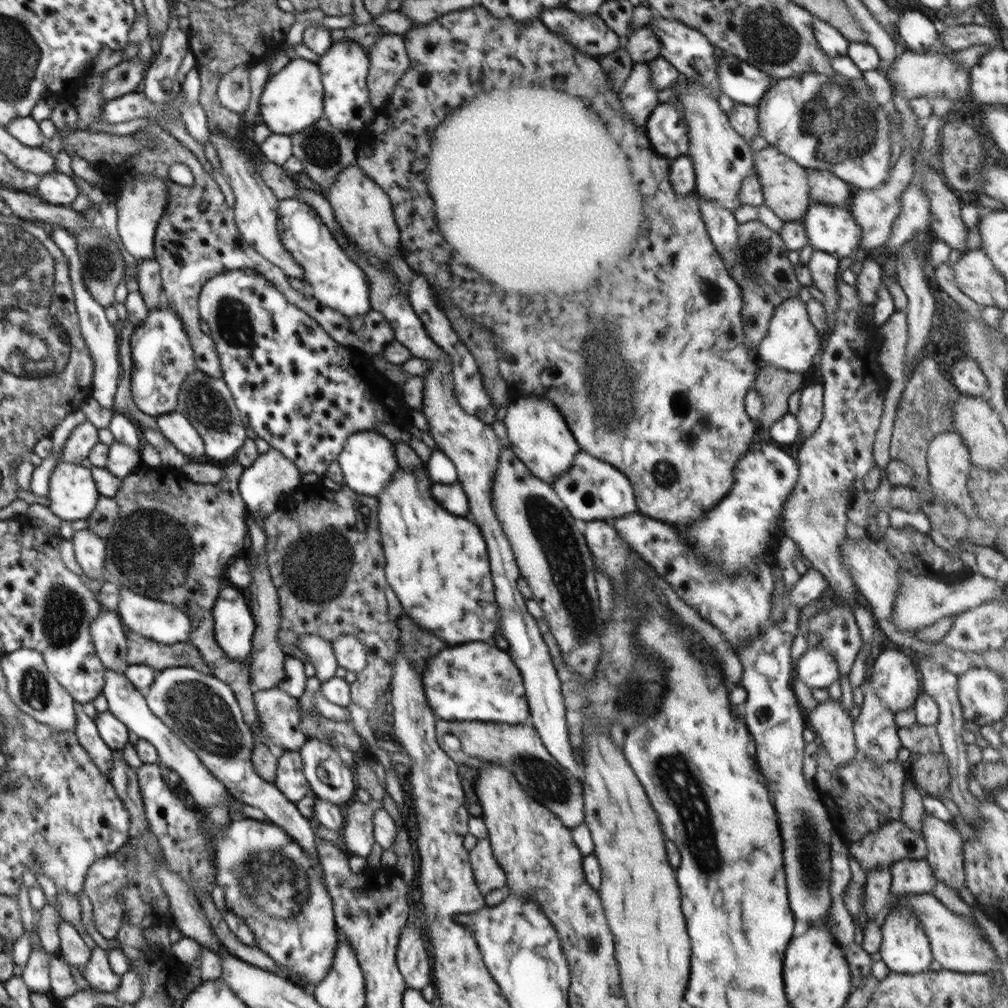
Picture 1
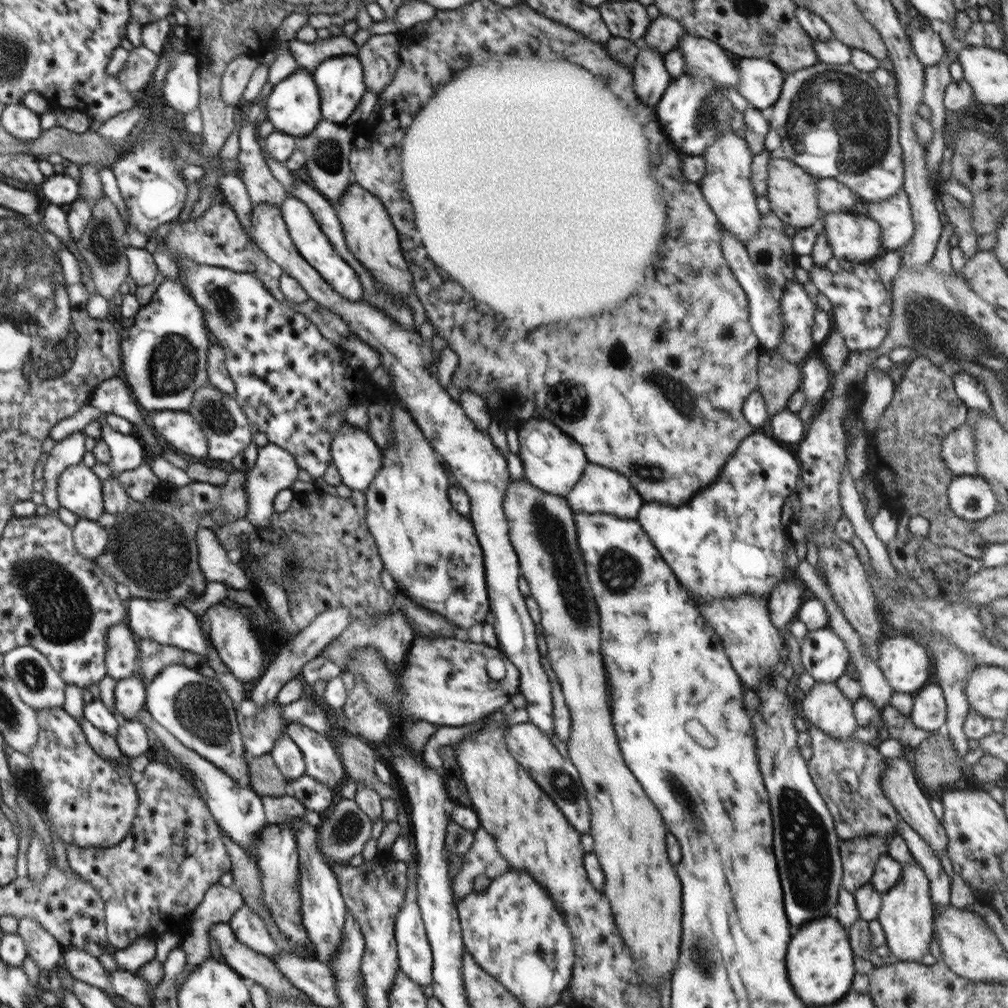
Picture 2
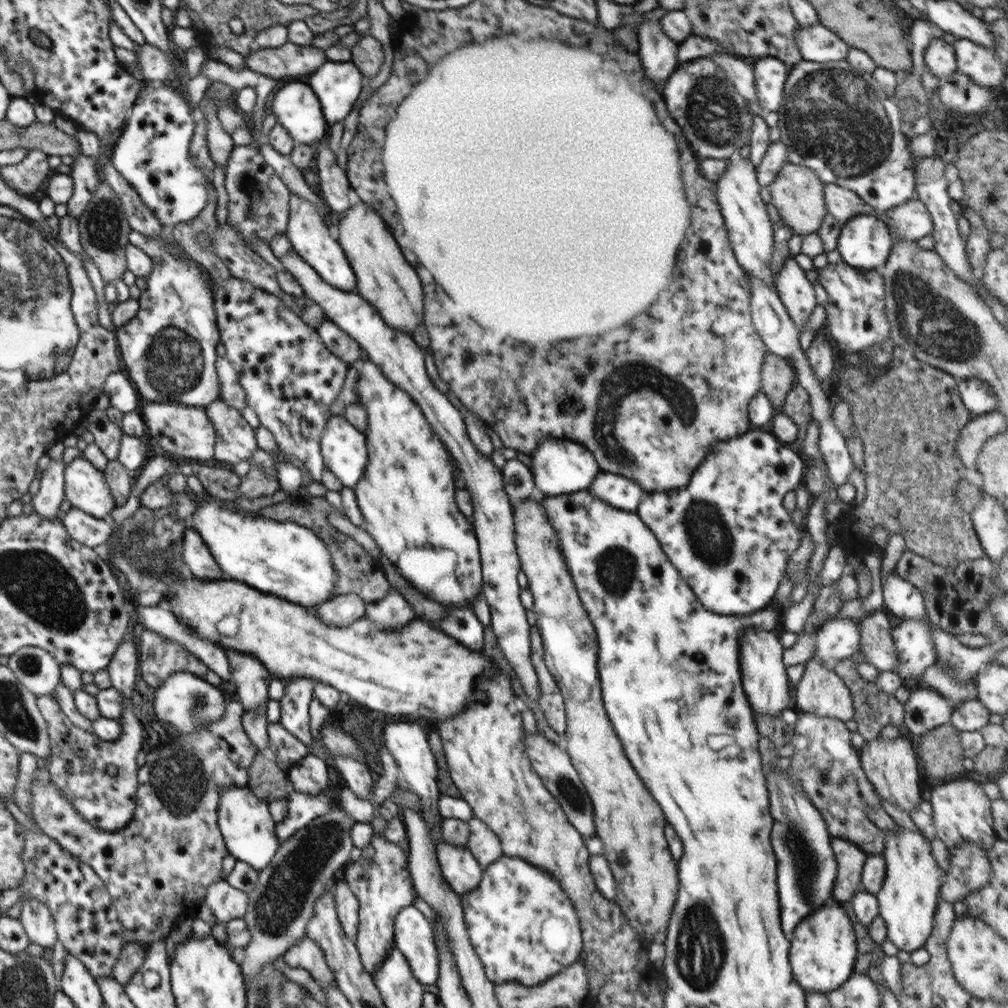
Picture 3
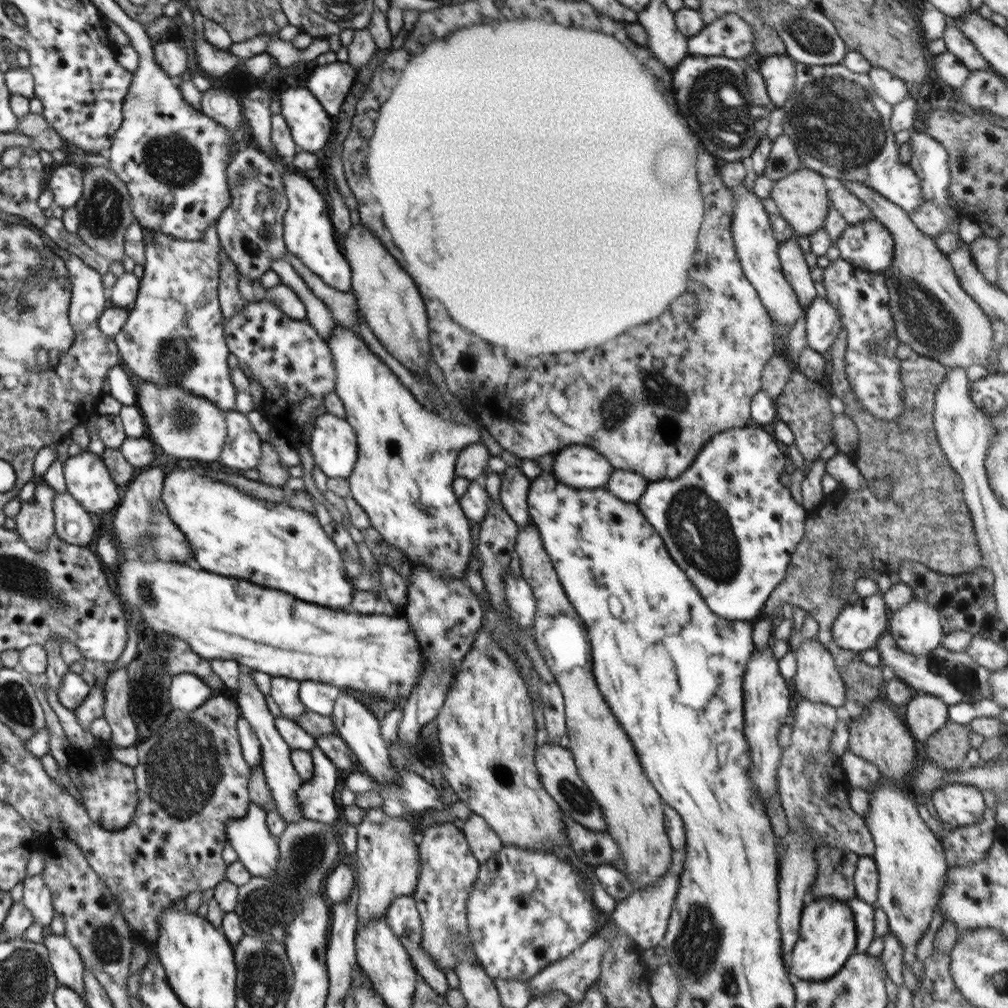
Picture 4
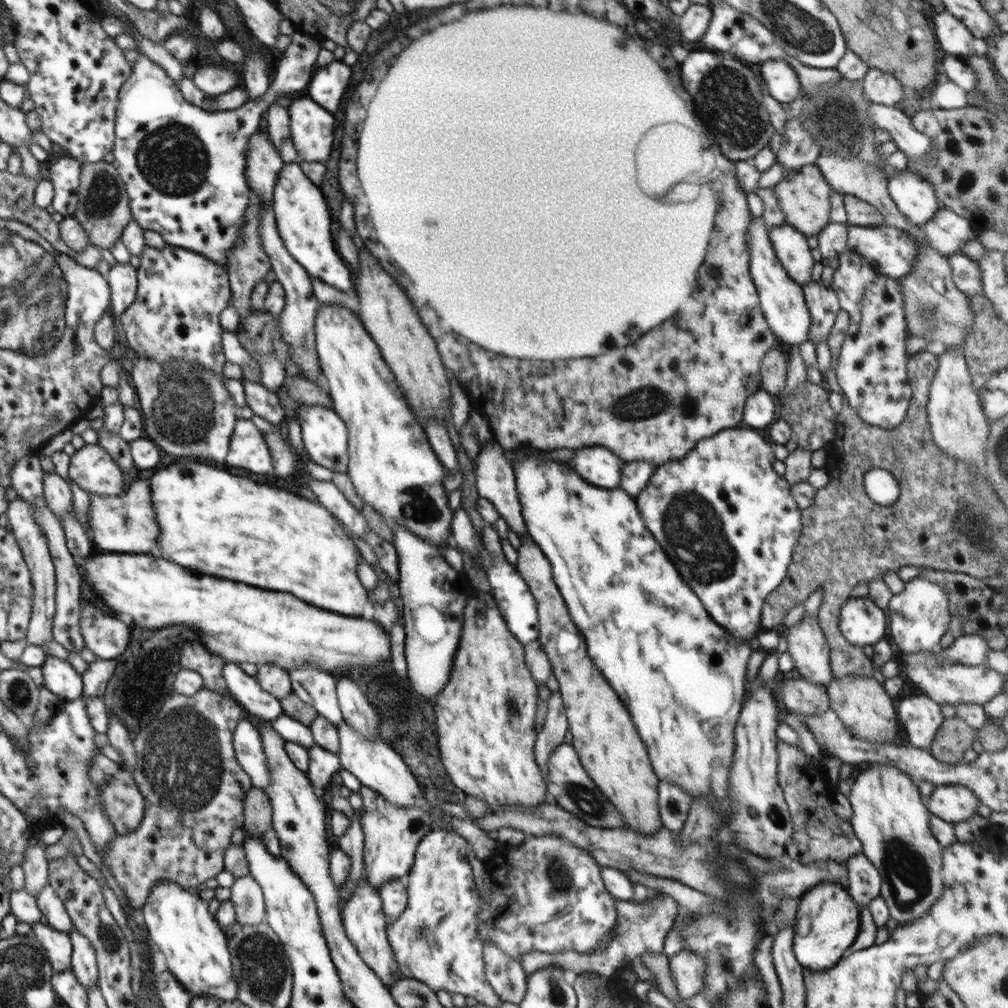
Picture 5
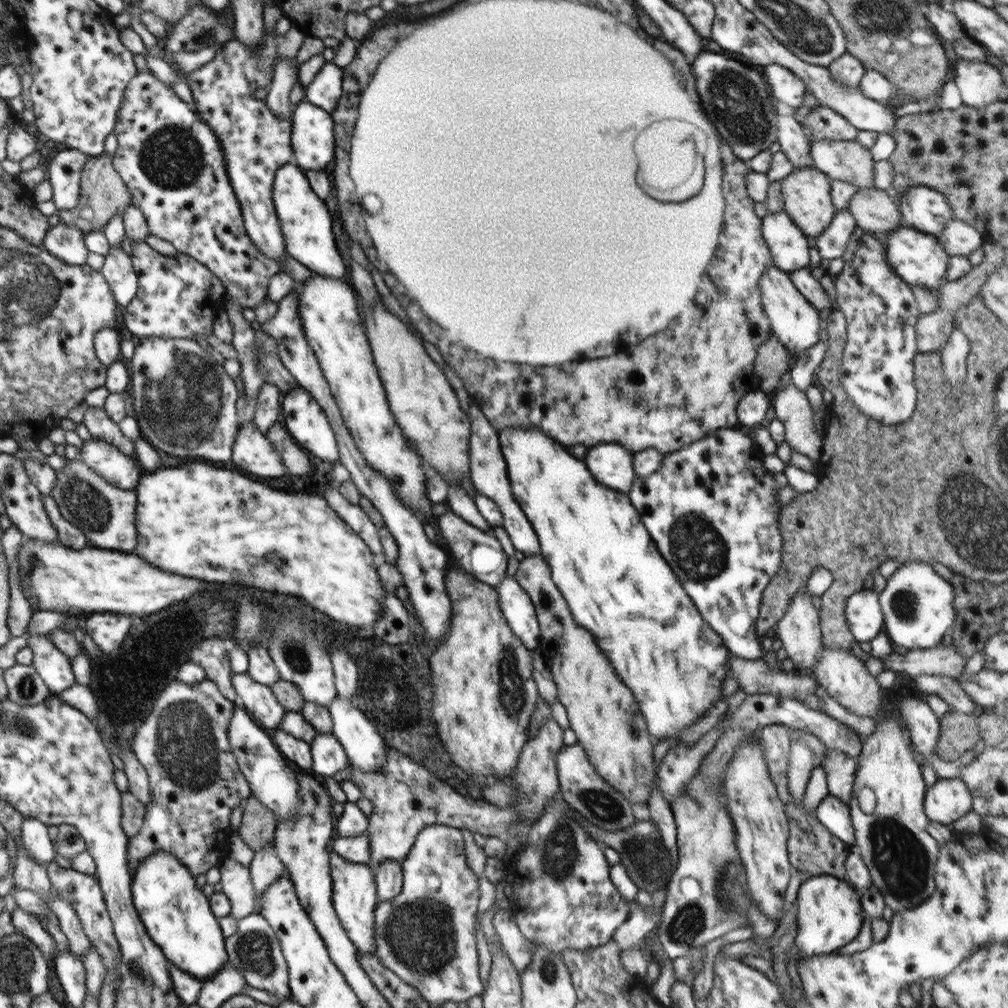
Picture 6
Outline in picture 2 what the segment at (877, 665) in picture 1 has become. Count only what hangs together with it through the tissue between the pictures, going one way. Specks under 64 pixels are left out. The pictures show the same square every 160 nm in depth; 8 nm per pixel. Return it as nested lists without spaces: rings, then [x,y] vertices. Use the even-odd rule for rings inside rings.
[[[890,634],[880,645],[877,665],[893,692],[914,695],[930,678],[933,663],[927,649],[911,635]]]

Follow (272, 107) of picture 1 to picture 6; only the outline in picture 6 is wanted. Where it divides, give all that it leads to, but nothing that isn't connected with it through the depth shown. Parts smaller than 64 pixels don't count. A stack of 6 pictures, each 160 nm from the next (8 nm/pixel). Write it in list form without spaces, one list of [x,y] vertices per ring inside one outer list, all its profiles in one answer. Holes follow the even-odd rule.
[[[304,99],[294,107],[290,121],[293,162],[303,170],[324,171],[328,162],[335,159],[335,132],[331,113]]]

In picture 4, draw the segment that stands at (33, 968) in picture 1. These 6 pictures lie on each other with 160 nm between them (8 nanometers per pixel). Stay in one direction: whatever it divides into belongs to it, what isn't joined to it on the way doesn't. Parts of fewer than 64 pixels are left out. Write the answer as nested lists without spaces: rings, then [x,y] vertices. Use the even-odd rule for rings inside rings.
[[[41,873],[24,879],[23,886],[21,903],[32,913],[34,922],[48,931],[50,923],[55,917],[49,886],[46,886]]]

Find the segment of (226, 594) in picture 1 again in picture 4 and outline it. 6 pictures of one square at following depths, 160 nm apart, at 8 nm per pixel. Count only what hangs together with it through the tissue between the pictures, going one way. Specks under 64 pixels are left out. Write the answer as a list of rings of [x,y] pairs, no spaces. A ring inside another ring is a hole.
[[[241,665],[236,703],[239,706],[241,716],[250,723],[250,726],[254,729],[261,742],[262,760],[260,767],[262,774],[266,776],[266,784],[270,787],[272,796],[276,801],[276,810],[280,812],[282,818],[285,818],[287,824],[292,824],[306,819],[301,815],[301,808],[295,797],[297,790],[304,784],[304,781],[298,775],[291,761],[291,748],[286,744],[286,741],[280,736],[278,729],[275,727],[276,718],[272,716],[272,713],[267,707],[265,695],[258,688],[251,674],[253,674],[251,667]]]

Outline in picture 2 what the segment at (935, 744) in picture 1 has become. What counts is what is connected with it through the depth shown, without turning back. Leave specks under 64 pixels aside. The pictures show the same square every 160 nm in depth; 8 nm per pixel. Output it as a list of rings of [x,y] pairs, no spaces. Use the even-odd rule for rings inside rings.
[[[887,704],[887,707],[883,710],[881,718],[884,722],[885,737],[899,740],[908,752],[930,735],[929,731],[916,728],[909,715],[898,712],[890,704]]]

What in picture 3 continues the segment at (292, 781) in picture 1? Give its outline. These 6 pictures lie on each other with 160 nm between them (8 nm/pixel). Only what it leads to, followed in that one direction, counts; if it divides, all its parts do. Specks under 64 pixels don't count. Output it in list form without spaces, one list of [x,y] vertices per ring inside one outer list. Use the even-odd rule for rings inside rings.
[[[279,722],[269,723],[267,726],[269,740],[268,752],[270,756],[277,758],[279,764],[283,764],[287,769],[300,762],[307,754],[307,747],[300,739],[292,736]]]

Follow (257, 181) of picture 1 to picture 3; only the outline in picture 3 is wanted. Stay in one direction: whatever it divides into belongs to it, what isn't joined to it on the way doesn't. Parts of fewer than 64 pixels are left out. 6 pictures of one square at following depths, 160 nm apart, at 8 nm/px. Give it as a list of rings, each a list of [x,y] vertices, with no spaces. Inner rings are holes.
[[[286,233],[275,234],[269,240],[269,247],[303,289],[303,295],[313,300],[346,334],[349,334],[362,348],[367,357],[382,371],[390,382],[401,388],[421,408],[430,428],[443,442],[450,453],[454,465],[461,472],[466,484],[465,490],[472,498],[474,508],[473,530],[479,543],[482,572],[481,594],[486,597],[491,612],[491,628],[498,639],[504,658],[510,662],[512,670],[532,702],[541,696],[540,681],[531,659],[530,630],[528,612],[522,606],[522,589],[518,582],[521,563],[515,545],[513,508],[504,490],[501,470],[490,457],[482,454],[470,440],[463,413],[448,401],[448,395],[440,392],[432,383],[424,366],[425,353],[407,332],[394,330],[388,326],[381,314],[367,300],[356,292],[343,292],[329,286],[327,282],[292,248]]]

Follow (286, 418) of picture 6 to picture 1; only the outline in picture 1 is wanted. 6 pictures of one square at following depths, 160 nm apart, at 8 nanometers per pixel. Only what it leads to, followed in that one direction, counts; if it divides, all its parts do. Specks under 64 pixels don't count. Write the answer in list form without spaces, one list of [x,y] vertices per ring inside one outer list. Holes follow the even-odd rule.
[[[376,430],[351,434],[337,460],[342,469],[343,484],[357,494],[370,497],[378,497],[400,467],[392,441]]]

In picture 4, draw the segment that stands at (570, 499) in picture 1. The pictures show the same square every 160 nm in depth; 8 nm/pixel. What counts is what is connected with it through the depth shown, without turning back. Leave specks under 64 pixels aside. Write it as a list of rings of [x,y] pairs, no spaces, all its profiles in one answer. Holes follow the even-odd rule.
[[[614,469],[608,479],[606,490],[622,501],[637,504],[647,484],[648,480],[637,472]]]

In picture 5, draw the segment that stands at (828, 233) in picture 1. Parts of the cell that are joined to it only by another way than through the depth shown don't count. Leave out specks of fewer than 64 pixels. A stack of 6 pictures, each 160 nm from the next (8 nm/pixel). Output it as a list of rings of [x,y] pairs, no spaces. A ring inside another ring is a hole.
[[[886,224],[875,227],[848,225],[847,250],[855,250],[864,259],[870,262],[883,275],[899,279],[909,273],[917,261],[917,246],[915,240],[899,228],[889,227]]]

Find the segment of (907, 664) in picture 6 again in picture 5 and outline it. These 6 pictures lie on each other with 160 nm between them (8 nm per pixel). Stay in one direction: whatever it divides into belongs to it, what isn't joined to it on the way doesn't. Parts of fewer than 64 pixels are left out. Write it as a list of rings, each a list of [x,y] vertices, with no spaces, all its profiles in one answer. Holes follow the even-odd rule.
[[[982,634],[962,636],[954,641],[950,648],[938,648],[936,658],[942,661],[966,666],[984,665],[987,654],[991,651]]]

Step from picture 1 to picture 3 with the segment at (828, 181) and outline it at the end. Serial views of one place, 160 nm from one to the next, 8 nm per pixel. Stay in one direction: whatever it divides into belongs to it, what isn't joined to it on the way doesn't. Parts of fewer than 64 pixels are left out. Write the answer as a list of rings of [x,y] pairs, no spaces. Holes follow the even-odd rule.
[[[823,183],[825,207],[836,220],[845,223],[859,214],[876,214],[855,192],[832,183]]]

